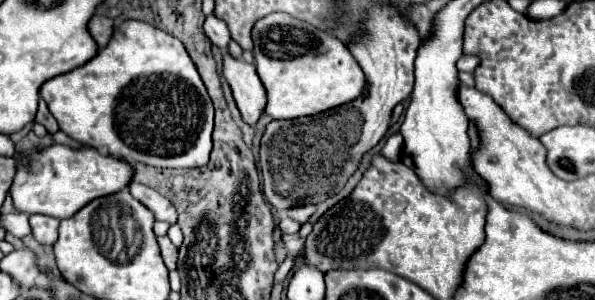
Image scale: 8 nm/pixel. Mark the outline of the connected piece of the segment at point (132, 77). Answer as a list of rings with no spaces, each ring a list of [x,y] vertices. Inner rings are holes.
[[[122,22],[104,50],[84,66],[72,70],[72,74],[68,72],[44,82],[40,96],[46,100],[60,130],[84,146],[108,150],[112,156],[158,168],[198,168],[208,162],[212,150],[210,136],[214,128],[214,108],[206,86],[184,44],[146,22]]]

